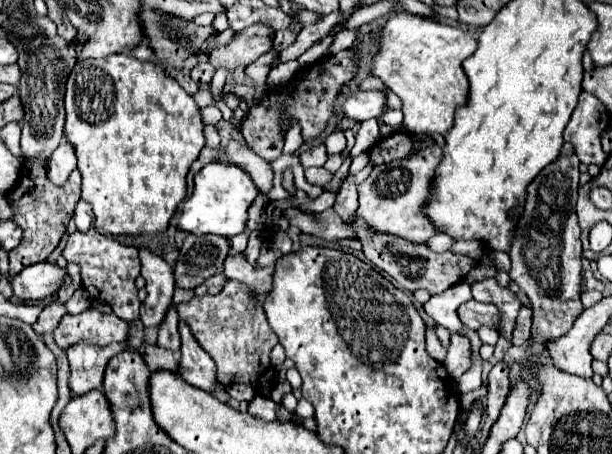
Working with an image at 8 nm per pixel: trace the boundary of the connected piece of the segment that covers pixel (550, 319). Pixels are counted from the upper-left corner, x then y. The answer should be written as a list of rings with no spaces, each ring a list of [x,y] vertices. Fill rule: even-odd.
[[[560,155],[528,185],[526,207],[516,225],[516,237],[510,249],[510,279],[530,297],[534,311],[532,351],[540,353],[548,339],[558,339],[568,333],[582,313],[580,303],[580,225],[576,215],[578,189],[578,157]]]

